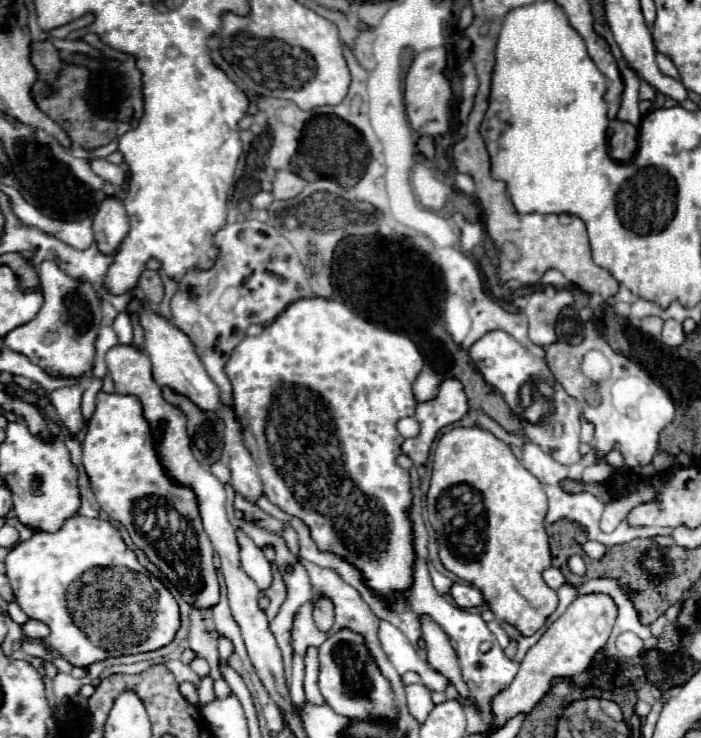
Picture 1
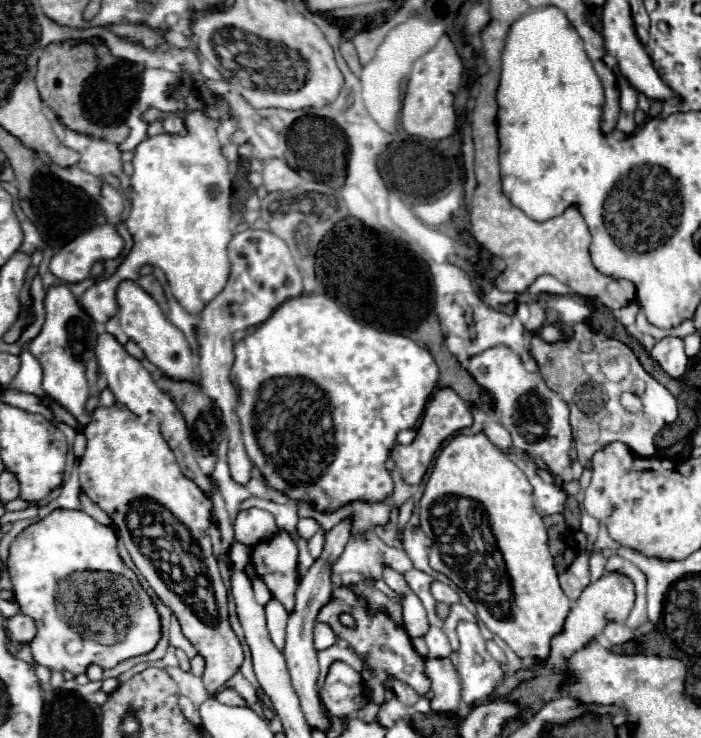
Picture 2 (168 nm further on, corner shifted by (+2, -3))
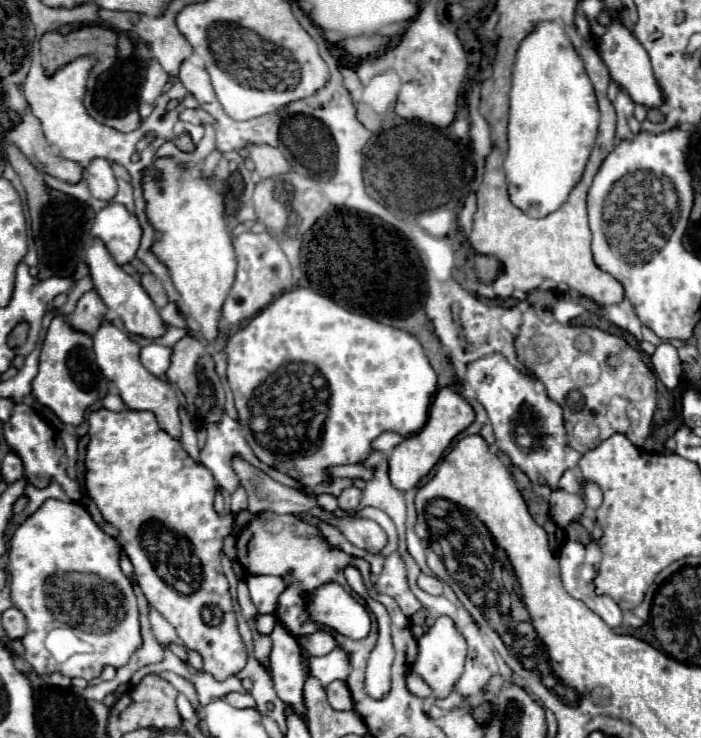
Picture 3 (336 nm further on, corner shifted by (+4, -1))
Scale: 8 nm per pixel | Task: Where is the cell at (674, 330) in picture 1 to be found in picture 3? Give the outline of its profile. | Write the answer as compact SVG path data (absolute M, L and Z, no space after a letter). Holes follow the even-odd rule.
M662 342L656 348L656 352L652 356L652 368L666 388L676 388L684 378L684 370L682 370L682 362L678 358L678 352L668 342Z

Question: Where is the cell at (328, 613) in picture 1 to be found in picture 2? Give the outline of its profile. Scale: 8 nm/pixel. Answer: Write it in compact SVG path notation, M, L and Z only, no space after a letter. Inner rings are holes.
M316 624L314 626L314 646L316 650L324 650L328 646L332 646L336 642L336 634L332 632L332 628L328 628L328 624Z

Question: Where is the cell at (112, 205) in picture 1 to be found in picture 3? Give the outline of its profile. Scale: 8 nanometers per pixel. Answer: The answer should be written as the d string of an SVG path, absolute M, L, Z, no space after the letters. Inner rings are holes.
M94 158L84 170L84 180L90 188L90 194L98 200L110 202L116 194L116 178L112 166L104 158Z

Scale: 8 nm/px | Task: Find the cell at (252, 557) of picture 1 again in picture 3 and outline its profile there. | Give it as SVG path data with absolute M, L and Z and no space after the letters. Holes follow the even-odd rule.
M284 626L274 628L270 634L274 648L270 654L270 676L274 680L274 688L278 698L288 704L288 708L306 718L304 704L304 680L306 674L302 670L302 656L296 644L296 638L284 630Z

